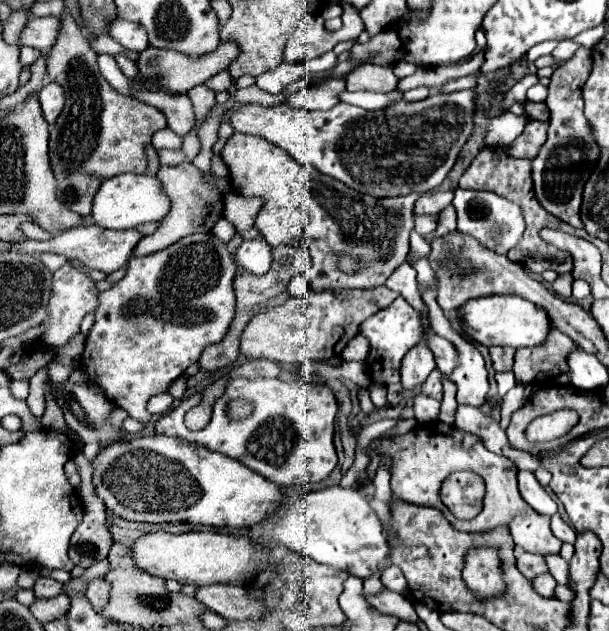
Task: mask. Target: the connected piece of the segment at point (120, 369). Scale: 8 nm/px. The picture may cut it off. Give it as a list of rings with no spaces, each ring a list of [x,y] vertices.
[[[208,232],[208,234],[192,234],[192,236],[186,236],[182,240],[178,240],[176,244],[156,252],[156,254],[148,254],[148,256],[140,256],[140,258],[130,258],[128,262],[128,268],[126,268],[126,276],[122,280],[118,280],[110,290],[104,290],[98,294],[98,306],[96,306],[96,320],[94,320],[94,326],[90,328],[88,332],[88,338],[86,338],[86,348],[84,348],[84,354],[80,358],[82,362],[82,368],[84,372],[88,374],[90,382],[98,384],[100,388],[104,388],[106,396],[120,408],[124,408],[130,418],[146,424],[150,420],[150,414],[146,410],[146,402],[150,396],[154,394],[160,394],[160,392],[166,392],[170,382],[174,382],[178,376],[184,374],[184,370],[196,362],[202,354],[202,350],[208,346],[208,344],[216,344],[224,338],[224,334],[228,332],[228,326],[234,318],[234,290],[232,290],[232,280],[236,276],[236,264],[226,248],[226,244],[222,240],[218,240],[216,234]]]

